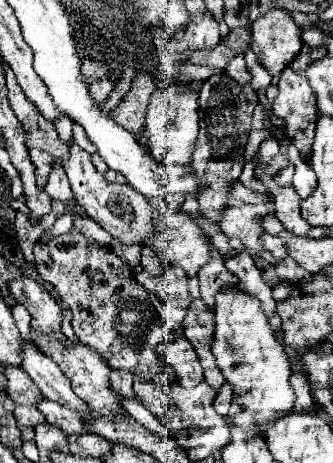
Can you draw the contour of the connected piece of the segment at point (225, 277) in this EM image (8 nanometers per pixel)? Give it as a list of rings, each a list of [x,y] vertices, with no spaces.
[[[211,243],[213,251],[212,260],[208,260],[202,268],[202,272],[198,274],[198,280],[200,280],[200,296],[204,300],[204,304],[208,308],[214,306],[214,296],[218,292],[220,286],[224,286],[226,282],[228,284],[236,284],[236,278],[226,270],[222,258],[218,253],[217,248]]]

